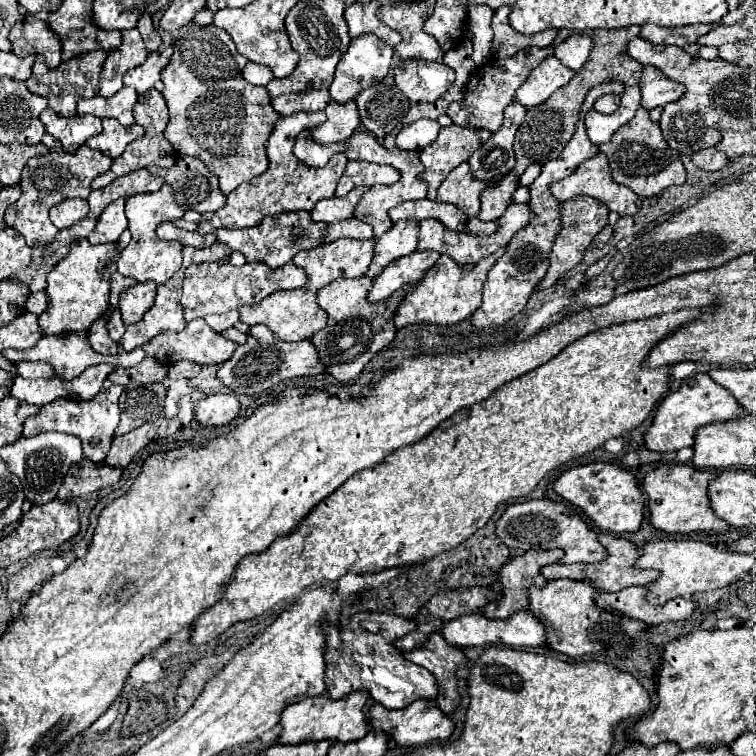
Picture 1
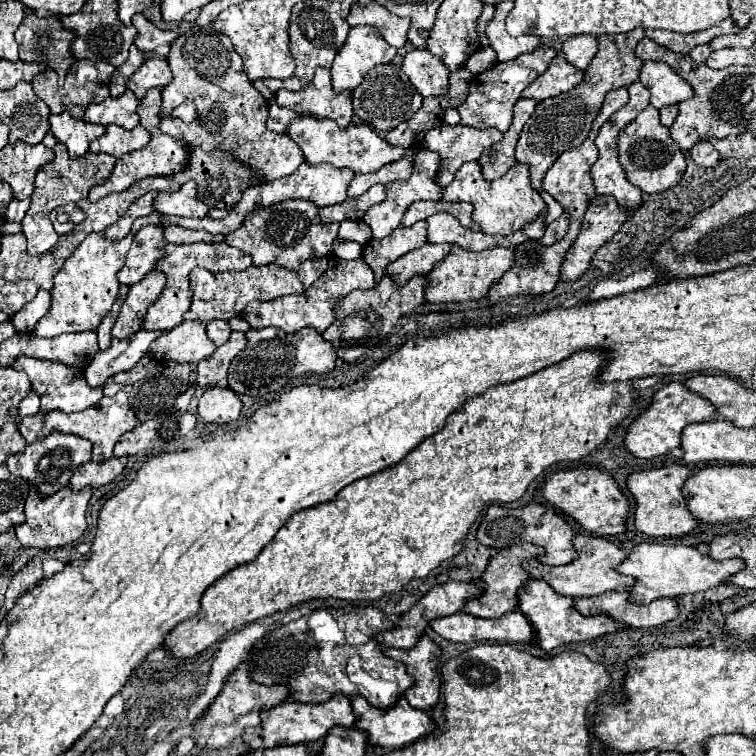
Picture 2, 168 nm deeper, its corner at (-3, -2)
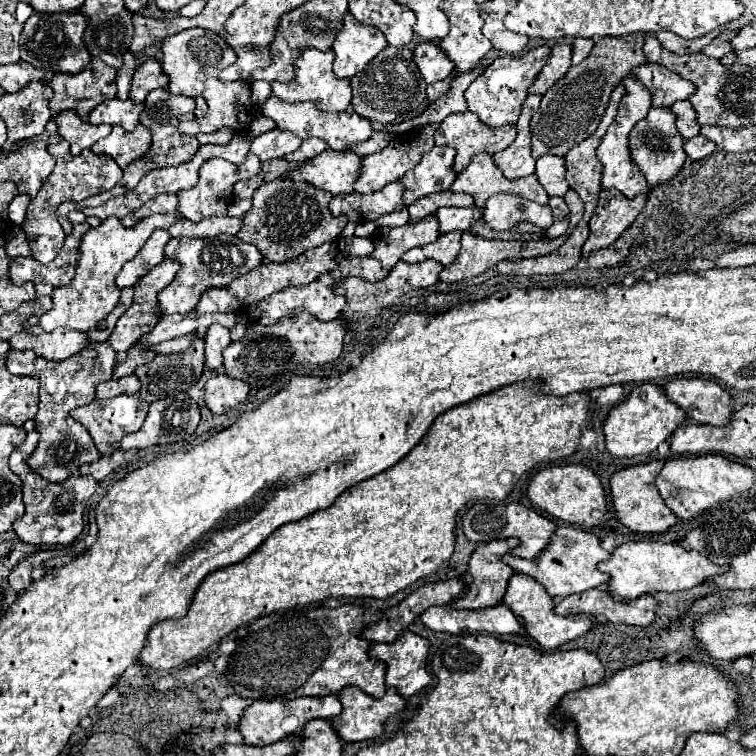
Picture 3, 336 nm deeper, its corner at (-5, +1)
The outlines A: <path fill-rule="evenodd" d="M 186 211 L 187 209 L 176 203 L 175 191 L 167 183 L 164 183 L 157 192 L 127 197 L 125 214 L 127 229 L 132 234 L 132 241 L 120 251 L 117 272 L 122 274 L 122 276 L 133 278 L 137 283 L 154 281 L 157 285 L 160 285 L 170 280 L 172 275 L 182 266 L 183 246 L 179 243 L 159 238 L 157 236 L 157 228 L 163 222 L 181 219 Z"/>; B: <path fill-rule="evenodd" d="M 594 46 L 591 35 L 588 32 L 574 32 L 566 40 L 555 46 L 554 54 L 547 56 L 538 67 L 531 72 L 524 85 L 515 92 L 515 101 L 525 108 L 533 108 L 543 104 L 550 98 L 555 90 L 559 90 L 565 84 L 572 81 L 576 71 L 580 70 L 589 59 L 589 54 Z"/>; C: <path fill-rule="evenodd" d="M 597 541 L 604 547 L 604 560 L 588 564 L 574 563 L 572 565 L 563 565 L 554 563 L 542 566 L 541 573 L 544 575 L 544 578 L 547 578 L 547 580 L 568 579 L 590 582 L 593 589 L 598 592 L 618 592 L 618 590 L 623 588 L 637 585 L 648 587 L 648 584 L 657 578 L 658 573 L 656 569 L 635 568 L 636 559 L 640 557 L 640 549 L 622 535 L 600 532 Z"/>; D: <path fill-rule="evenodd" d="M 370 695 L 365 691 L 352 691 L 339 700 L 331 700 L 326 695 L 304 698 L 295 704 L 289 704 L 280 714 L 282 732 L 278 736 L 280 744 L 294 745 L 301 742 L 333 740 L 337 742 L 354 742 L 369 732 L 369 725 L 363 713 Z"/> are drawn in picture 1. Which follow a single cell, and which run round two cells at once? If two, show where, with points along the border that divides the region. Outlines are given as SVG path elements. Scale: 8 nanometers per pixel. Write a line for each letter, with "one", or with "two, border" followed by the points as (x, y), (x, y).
A: one
B: two, border (552, 55), (555, 55), (565, 65), (575, 71)
C: one
D: one

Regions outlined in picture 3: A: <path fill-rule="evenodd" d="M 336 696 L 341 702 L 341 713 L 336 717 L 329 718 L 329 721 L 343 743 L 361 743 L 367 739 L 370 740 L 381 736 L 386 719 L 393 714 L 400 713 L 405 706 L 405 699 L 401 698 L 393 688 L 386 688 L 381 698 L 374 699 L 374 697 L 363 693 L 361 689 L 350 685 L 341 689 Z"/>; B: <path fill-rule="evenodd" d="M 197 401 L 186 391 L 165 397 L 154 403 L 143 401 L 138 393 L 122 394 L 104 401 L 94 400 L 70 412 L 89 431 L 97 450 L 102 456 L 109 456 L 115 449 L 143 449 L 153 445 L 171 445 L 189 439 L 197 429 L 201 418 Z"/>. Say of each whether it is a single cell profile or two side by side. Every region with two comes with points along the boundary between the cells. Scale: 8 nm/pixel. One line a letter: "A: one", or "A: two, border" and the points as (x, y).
A: one
B: two, border (150, 403), (140, 427), (135, 432), (127, 434), (120, 441), (120, 446)

